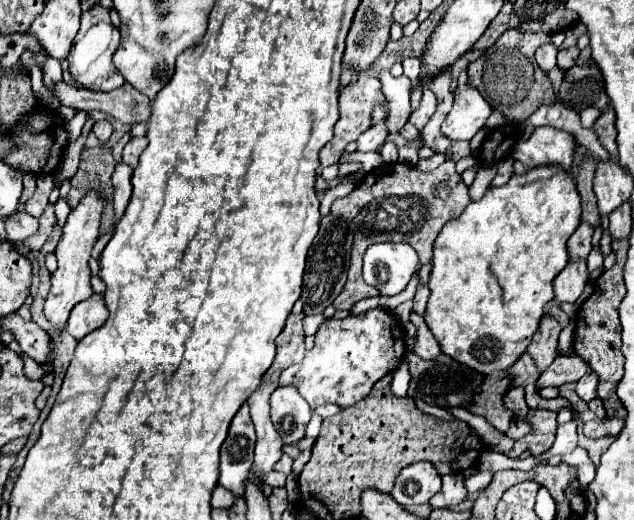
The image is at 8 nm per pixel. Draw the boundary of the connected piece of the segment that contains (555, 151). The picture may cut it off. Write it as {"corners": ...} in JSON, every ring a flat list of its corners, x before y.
{"corners":[[552,126,534,128,532,136,526,142,516,144,516,148,512,150,512,158,520,160,526,168,542,164,558,164,570,170,572,156,574,156,574,136]]}

